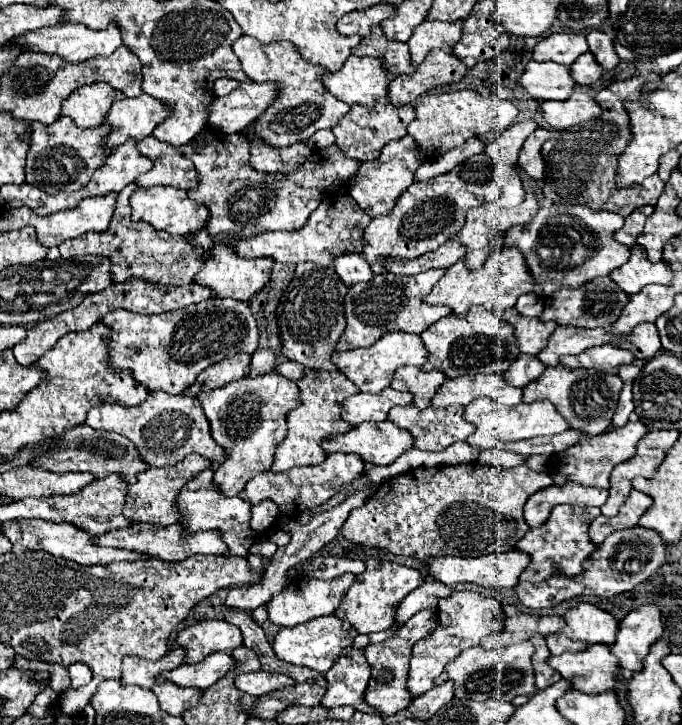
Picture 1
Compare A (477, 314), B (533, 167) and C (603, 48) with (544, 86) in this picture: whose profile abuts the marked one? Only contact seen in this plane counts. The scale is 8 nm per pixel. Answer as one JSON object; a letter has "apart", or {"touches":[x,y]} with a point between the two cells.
{"A":"apart","B":"apart","C":"apart"}

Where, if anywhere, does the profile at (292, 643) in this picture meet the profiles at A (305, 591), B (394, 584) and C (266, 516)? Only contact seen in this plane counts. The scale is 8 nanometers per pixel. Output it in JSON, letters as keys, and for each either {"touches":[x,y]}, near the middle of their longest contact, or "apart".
{"A":{"touches":[306,621]},"B":{"touches":[346,622]},"C":"apart"}

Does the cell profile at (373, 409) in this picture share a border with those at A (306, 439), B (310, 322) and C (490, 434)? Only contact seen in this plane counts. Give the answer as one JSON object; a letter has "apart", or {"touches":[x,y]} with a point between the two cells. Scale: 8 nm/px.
{"A":{"touches":[341,409]},"B":"apart","C":"apart"}

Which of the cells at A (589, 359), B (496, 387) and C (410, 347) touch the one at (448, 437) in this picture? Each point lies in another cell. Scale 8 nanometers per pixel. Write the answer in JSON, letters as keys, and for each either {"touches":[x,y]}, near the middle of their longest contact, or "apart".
{"A":"apart","B":{"touches":[446,405]},"C":"apart"}

